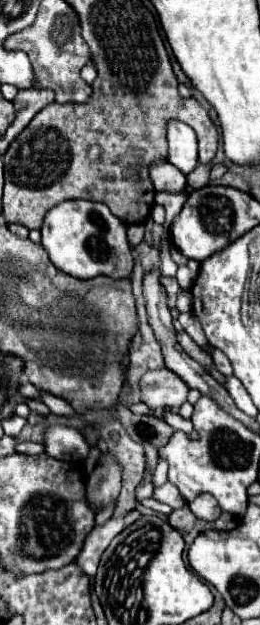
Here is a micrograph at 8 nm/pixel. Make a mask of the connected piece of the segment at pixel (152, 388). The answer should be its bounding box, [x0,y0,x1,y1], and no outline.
[141,369,189,409]

